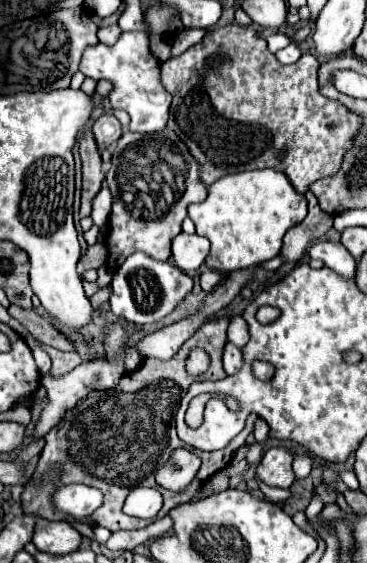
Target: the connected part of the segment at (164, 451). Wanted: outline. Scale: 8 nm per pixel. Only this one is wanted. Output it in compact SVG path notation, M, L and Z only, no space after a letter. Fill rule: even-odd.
M217 317L205 323L191 339L183 343L183 347L177 351L177 355L169 361L159 359L147 359L143 365L133 371L125 373L119 381L119 387L107 393L101 393L101 397L85 397L77 403L75 409L65 413L65 417L45 435L45 447L39 457L37 469L31 477L31 481L25 485L25 491L21 495L21 507L29 515L45 517L45 519L69 519L65 513L57 511L51 505L51 493L47 489L53 489L53 483L83 483L89 487L95 487L103 493L103 505L91 515L87 525L91 527L107 527L109 531L121 531L121 529L143 529L151 525L157 519L163 519L169 509L173 509L179 503L187 503L193 493L219 469L227 467L233 459L235 451L246 444L247 435L253 431L253 423L258 418L255 413L247 417L245 429L221 451L195 451L201 459L201 469L191 481L189 487L175 493L169 491L155 481L155 473L159 467L163 467L171 451L185 447L183 441L179 441L175 425L173 425L173 413L177 413L177 405L187 393L189 385L193 381L217 381L227 377L221 365L223 347L227 343L227 317ZM193 347L201 347L211 355L211 367L205 375L191 377L185 371L185 359ZM61 465L61 477L57 479L45 479L45 473L49 467ZM135 487L153 487L163 495L163 507L153 519L137 519L123 513L125 497Z

